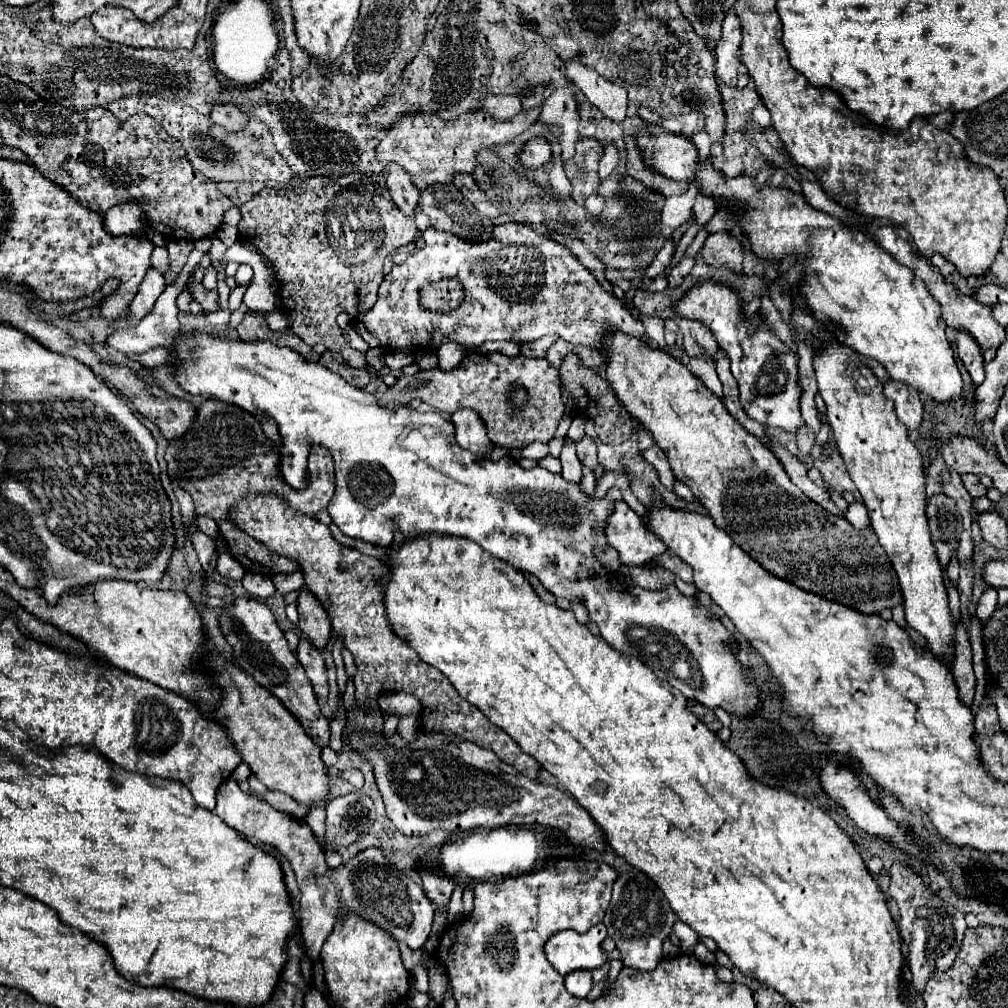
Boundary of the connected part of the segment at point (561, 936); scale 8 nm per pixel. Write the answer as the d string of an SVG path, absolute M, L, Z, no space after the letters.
M600 922L592 926L586 934L576 934L574 930L562 930L548 938L544 952L548 962L562 974L574 970L594 970L606 960L612 960L616 952L604 954L600 944L606 938L606 926Z

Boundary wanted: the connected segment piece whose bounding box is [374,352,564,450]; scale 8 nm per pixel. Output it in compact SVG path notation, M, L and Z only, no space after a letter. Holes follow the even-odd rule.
M492 352L492 354L474 354L474 356L468 356L464 358L454 370L450 372L444 372L440 368L434 368L434 370L420 370L416 372L414 376L400 376L396 380L394 386L388 386L384 392L374 392L380 406L384 408L398 408L400 404L408 404L412 398L422 398L422 402L434 406L436 410L440 412L456 412L458 408L472 408L480 414L480 418L484 420L484 424L488 426L488 438L496 444L496 446L504 446L504 448L524 448L528 446L530 442L550 442L554 438L554 432L556 432L556 426L564 414L564 402L562 402L562 392L560 392L560 378L558 378L558 370L550 364L548 366L548 360L544 358L528 358L528 356L504 356L500 352ZM510 384L524 384L528 388L528 408L520 414L514 414L510 404L508 404L508 386Z

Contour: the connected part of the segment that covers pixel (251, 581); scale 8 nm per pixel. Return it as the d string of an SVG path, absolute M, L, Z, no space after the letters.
M246 574L242 578L242 584L250 596L262 600L269 598L276 592L272 580L264 578L262 574Z

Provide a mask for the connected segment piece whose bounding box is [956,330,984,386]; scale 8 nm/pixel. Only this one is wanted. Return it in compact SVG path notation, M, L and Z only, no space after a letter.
M956 332L956 348L958 348L958 356L964 362L966 370L970 372L974 384L982 384L984 382L984 360L982 360L982 348L976 346L976 342L972 342L972 338L968 338L968 334Z

